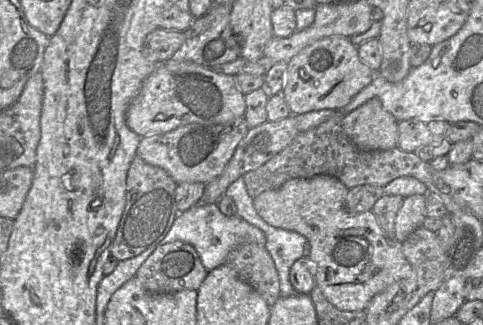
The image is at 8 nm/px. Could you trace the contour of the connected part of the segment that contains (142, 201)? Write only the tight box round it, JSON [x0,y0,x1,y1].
[110,156,178,261]

